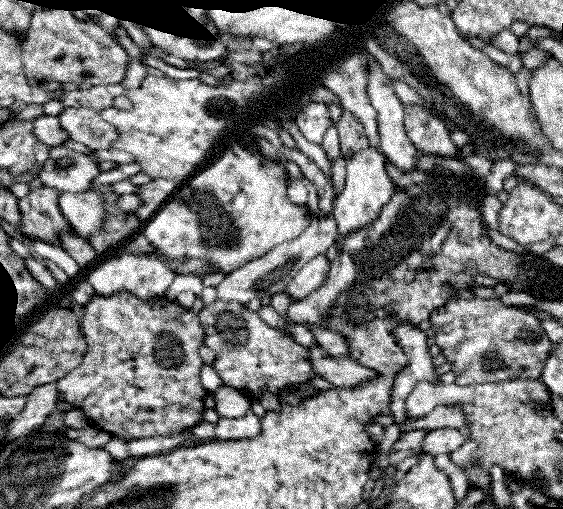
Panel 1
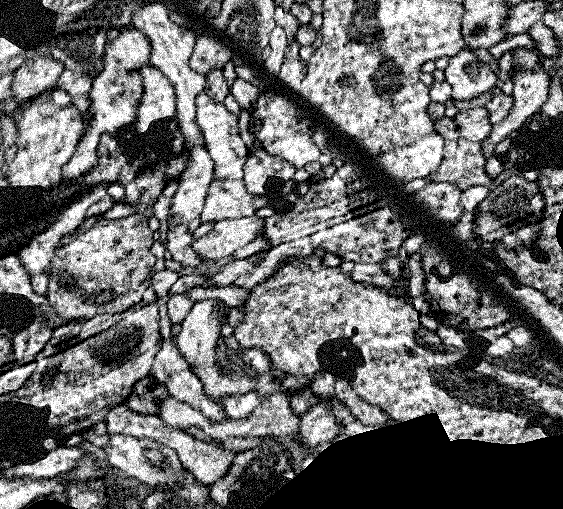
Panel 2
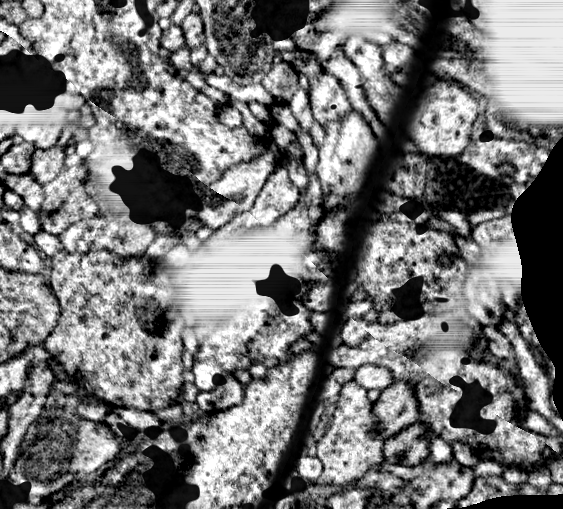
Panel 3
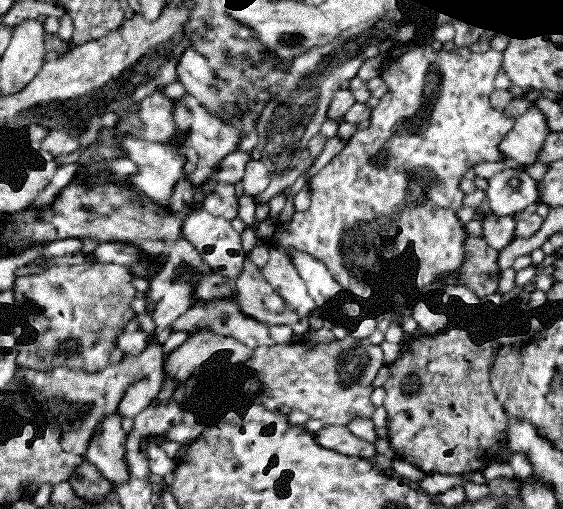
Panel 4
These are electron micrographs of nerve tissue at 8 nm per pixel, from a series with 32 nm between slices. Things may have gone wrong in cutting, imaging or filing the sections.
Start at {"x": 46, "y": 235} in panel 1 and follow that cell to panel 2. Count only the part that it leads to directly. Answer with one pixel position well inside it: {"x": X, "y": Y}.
{"x": 499, "y": 106}

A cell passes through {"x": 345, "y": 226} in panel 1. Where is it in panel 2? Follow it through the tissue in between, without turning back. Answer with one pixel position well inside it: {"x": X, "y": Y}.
{"x": 220, "y": 129}

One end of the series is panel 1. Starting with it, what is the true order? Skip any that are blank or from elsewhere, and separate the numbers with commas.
1, 3, 4, 2

